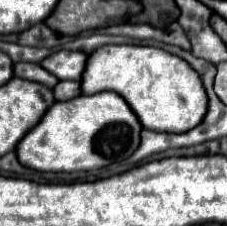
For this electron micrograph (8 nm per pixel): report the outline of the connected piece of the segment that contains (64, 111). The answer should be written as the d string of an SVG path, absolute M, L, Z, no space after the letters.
M112 91L80 95L78 99L54 103L40 123L22 137L16 147L16 157L24 167L36 171L92 171L128 159L140 145L140 131L138 117L120 95Z

